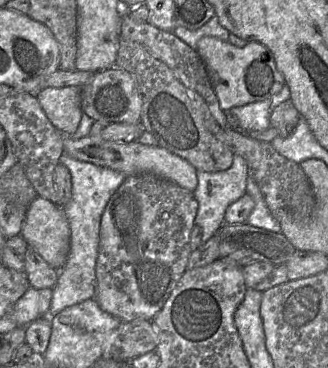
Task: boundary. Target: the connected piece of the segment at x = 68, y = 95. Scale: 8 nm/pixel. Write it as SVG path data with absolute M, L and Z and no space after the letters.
M49 87L37 92L37 99L51 123L71 136L82 119L82 87Z

